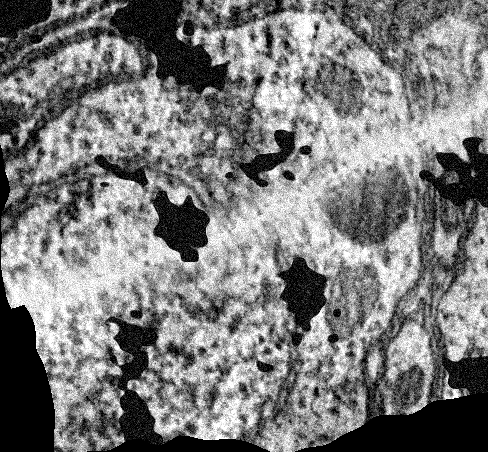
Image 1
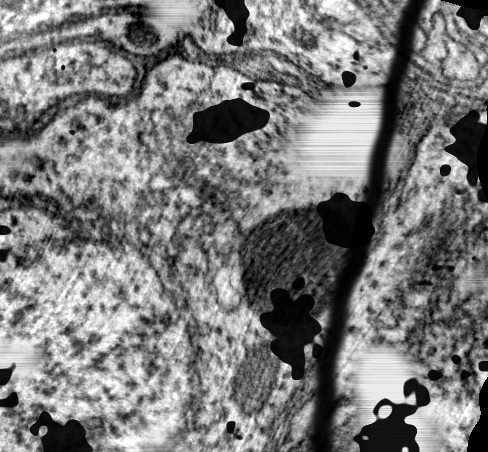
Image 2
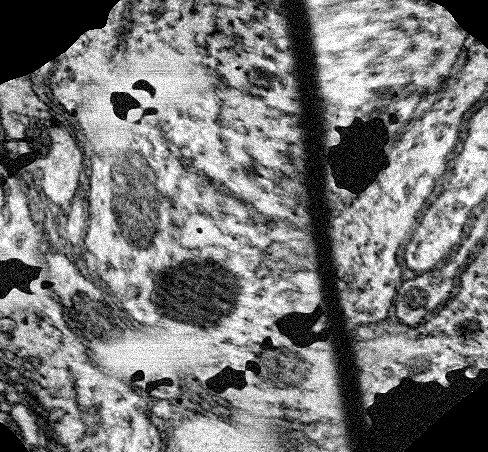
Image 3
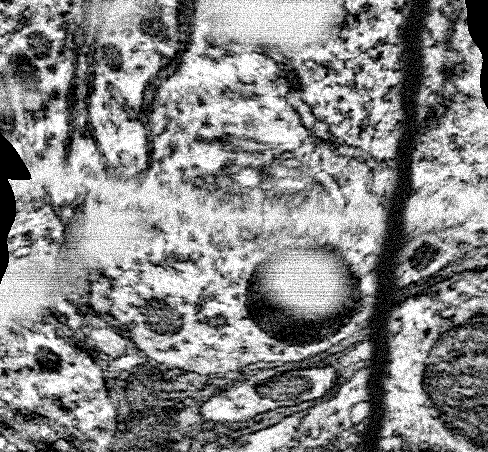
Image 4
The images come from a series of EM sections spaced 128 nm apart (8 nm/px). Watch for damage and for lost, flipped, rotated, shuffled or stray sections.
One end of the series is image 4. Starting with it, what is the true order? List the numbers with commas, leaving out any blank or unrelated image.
4, 2, 1, 3

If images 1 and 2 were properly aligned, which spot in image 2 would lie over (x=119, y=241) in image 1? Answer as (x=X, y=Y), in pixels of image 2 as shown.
(x=61, y=251)

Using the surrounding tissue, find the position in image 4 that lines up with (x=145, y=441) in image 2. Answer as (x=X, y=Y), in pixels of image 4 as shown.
(x=426, y=122)

